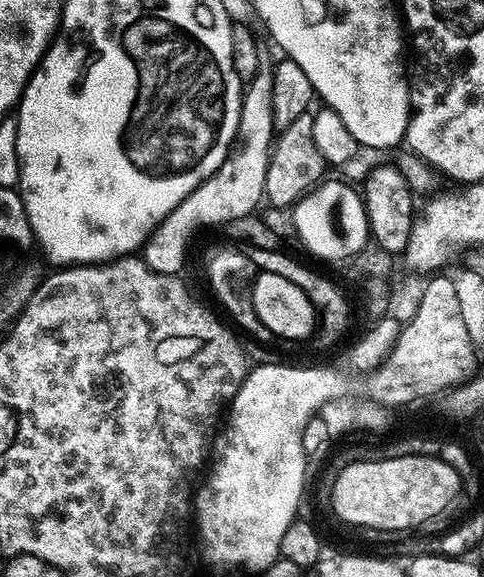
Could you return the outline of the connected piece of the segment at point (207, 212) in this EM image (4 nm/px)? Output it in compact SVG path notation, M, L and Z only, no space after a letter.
M262 65L253 79L247 80L240 97L236 140L226 153L222 165L198 189L194 189L164 220L148 234L142 248L142 258L150 269L163 275L181 274L184 258L188 255L188 242L195 231L203 227L216 227L219 223L232 223L244 219L256 206L265 202L266 169L272 159L274 134L274 93L272 67Z

